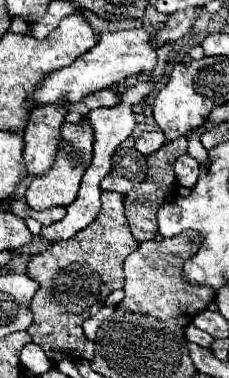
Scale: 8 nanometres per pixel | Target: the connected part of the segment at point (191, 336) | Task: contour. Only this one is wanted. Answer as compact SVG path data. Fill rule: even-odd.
M188 323L186 329L184 329L184 333L186 333L188 341L194 341L194 343L198 343L202 347L210 347L210 343L212 343L212 335L208 335L206 331L198 329L194 323Z

